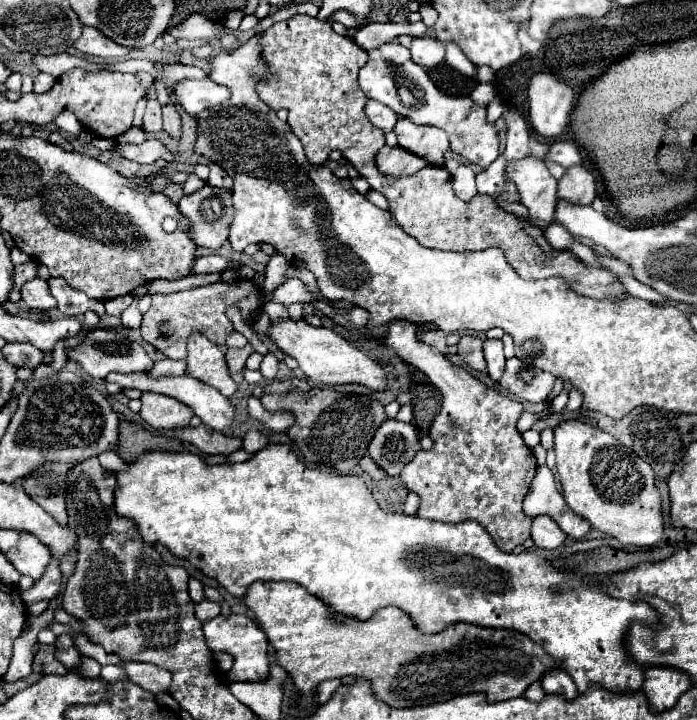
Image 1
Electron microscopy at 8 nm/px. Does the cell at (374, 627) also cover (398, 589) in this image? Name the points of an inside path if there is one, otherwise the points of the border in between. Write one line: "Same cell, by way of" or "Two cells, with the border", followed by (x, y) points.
Two cells, with the border (336, 621), (343, 622), (349, 619), (366, 621), (378, 609), (394, 606), (405, 611), (417, 623), (417, 628), (420, 630)

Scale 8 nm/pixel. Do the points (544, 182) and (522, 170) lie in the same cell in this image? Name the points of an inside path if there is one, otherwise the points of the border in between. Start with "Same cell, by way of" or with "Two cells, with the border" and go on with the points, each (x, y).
Same cell, by way of (543, 183)

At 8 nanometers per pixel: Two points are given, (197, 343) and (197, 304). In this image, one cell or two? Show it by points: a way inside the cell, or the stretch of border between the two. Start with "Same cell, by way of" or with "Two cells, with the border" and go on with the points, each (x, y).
Two cells, with the border (186, 360), (188, 355), (188, 337), (193, 332), (202, 332), (210, 341), (224, 347)

